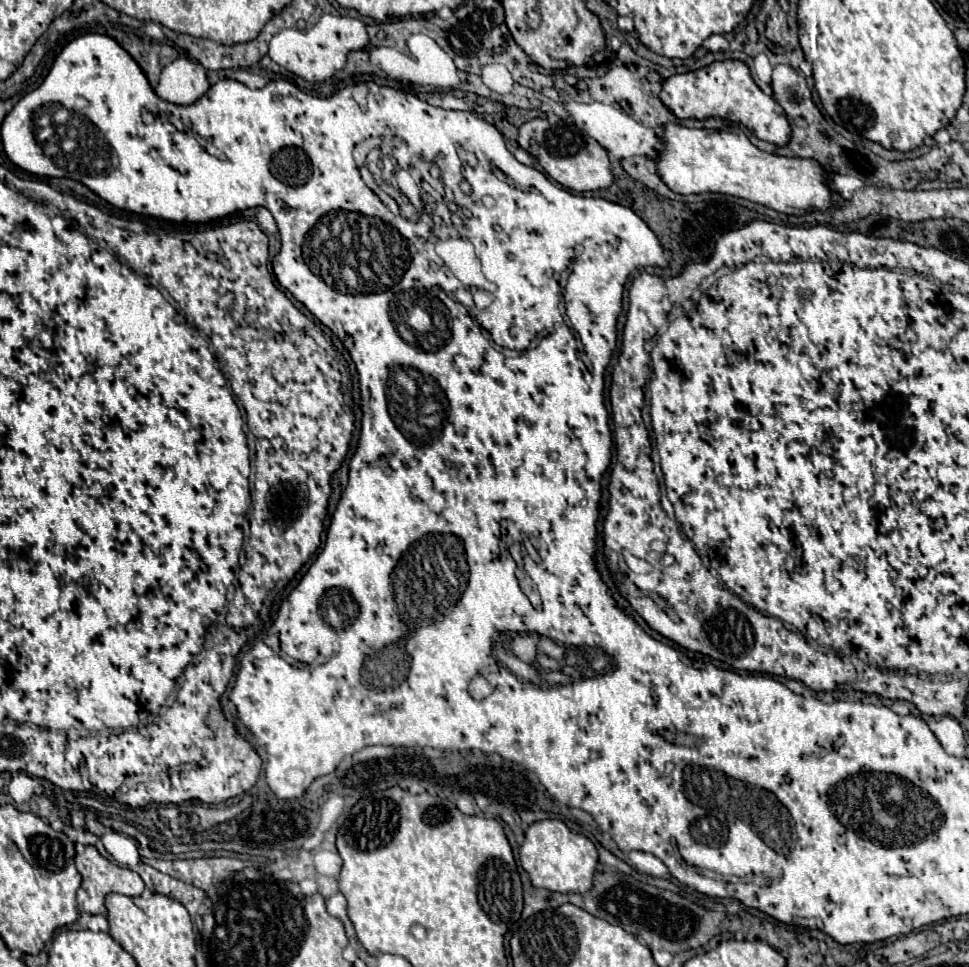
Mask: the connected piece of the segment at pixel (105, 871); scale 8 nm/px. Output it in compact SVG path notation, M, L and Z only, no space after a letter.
M86 846L84 852L76 854L76 870L80 872L82 877L81 886L77 891L77 904L88 914L102 914L102 916L106 916L104 898L110 892L124 894L124 896L140 896L142 890L144 890L144 882L142 882L142 878L136 872L132 872L130 868L118 866L112 860L104 858L94 846Z

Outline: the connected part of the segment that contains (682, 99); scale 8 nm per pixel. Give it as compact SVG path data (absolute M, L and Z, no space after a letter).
M722 60L712 62L696 72L686 72L664 80L660 100L668 110L672 110L678 118L722 118L730 122L738 122L746 126L756 138L772 142L776 146L786 146L790 140L790 124L782 106L766 96L750 76L750 70L740 60Z

